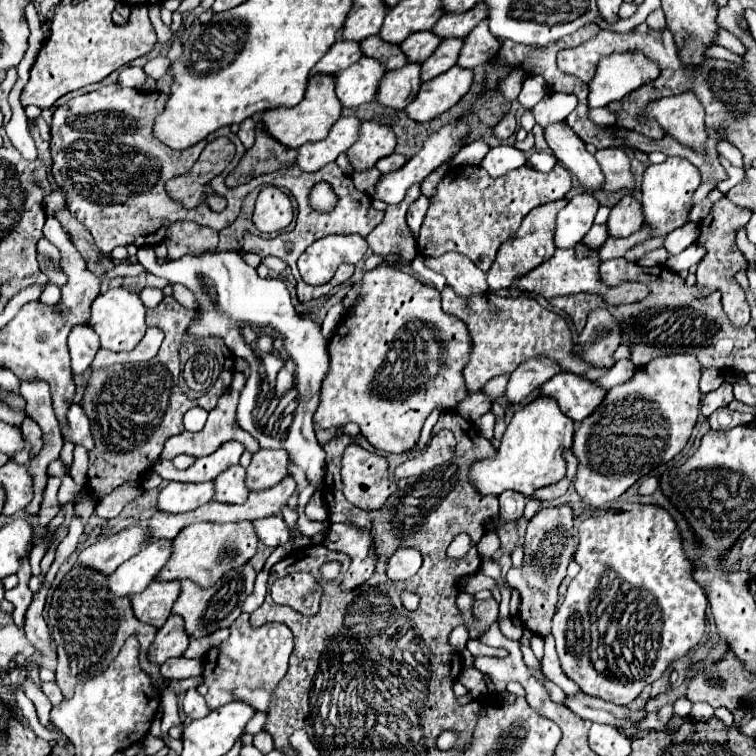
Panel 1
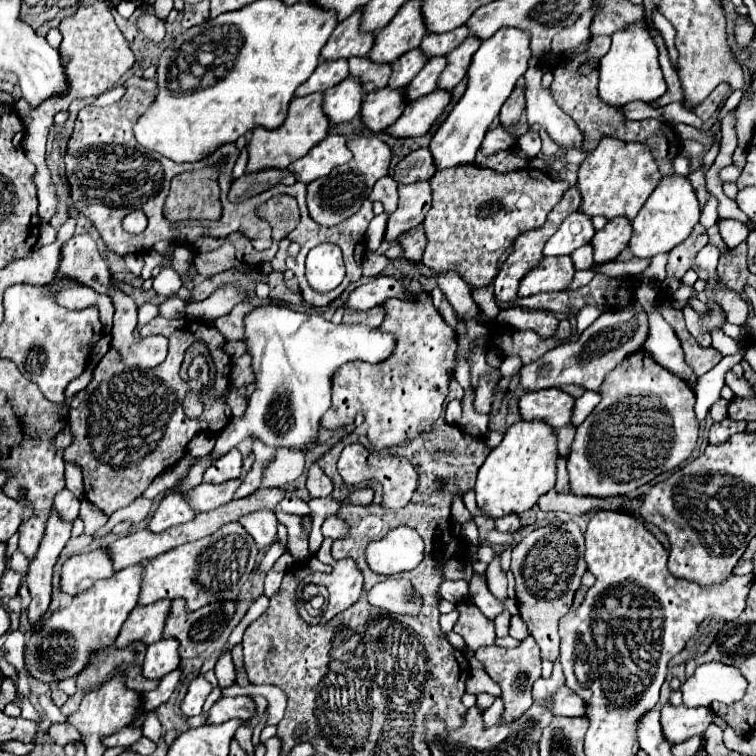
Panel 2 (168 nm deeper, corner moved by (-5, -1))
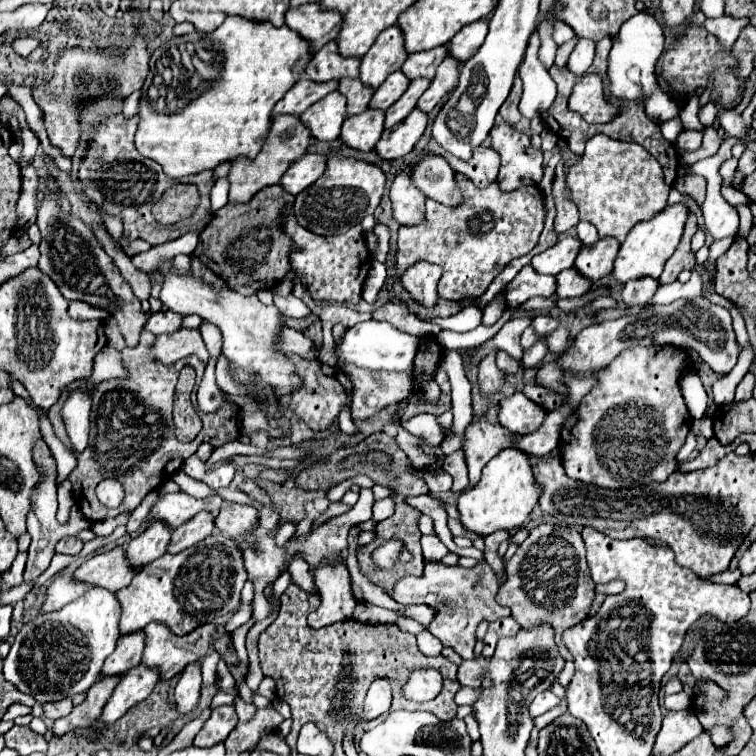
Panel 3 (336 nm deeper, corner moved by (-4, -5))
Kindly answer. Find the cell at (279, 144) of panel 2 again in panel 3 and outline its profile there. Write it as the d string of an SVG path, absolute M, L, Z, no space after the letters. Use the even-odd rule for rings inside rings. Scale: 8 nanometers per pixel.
M293 114L275 116L269 136L263 144L263 150L257 154L257 158L255 160L235 158L231 172L229 172L229 182L231 182L229 202L249 202L253 198L253 194L259 192L261 188L277 184L281 180L281 176L287 172L287 168L307 152L309 142L311 142L311 130L307 130L307 126L303 126L303 122L299 122L299 116L293 116Z

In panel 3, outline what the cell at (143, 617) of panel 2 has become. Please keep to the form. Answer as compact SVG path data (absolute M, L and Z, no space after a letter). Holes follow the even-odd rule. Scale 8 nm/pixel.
M135 630L135 634L123 634L119 638L119 646L103 664L101 676L125 674L133 666L137 666L141 658L143 658L143 630Z

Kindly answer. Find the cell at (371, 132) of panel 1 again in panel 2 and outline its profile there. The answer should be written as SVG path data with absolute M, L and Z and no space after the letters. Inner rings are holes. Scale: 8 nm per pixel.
M360 136L354 140L348 140L348 150L352 152L352 160L332 170L328 176L314 180L308 184L306 192L306 204L312 220L316 220L320 226L336 226L344 220L348 220L352 214L356 214L362 206L362 202L370 196L374 184L388 174L392 152L390 148L378 140L376 136Z

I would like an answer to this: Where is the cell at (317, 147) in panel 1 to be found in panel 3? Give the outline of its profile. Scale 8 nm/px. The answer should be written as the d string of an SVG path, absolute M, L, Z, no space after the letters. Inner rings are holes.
M307 152L303 158L299 158L283 174L281 186L287 192L291 192L293 196L297 196L301 190L305 190L307 186L311 186L317 178L321 178L321 174L325 174L325 166L327 166L327 156Z

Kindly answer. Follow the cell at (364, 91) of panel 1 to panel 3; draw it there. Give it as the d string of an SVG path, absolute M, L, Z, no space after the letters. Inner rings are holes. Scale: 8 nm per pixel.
M339 90L327 94L313 106L309 106L301 120L309 126L311 134L319 140L333 140L339 138L343 120L347 116L347 102L343 102L343 94Z

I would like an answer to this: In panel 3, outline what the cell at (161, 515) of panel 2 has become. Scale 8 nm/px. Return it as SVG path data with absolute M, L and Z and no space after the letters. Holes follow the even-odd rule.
M151 522L125 548L131 566L139 568L139 566L145 566L145 564L153 562L155 558L163 556L167 552L171 534L173 534L173 526L163 526L161 522Z

